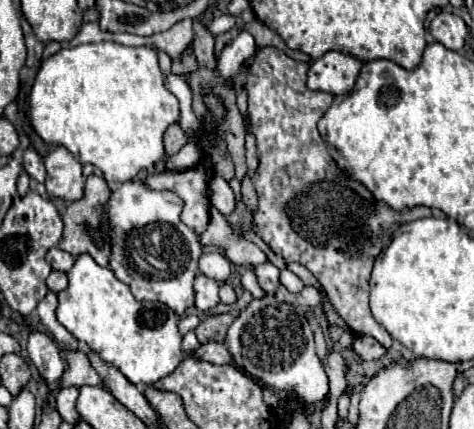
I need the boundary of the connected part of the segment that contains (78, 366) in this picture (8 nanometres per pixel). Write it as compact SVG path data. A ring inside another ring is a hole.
M78 351L78 353L66 353L66 371L60 377L60 381L56 383L58 387L82 387L82 385L102 385L100 377L94 373L86 353Z

